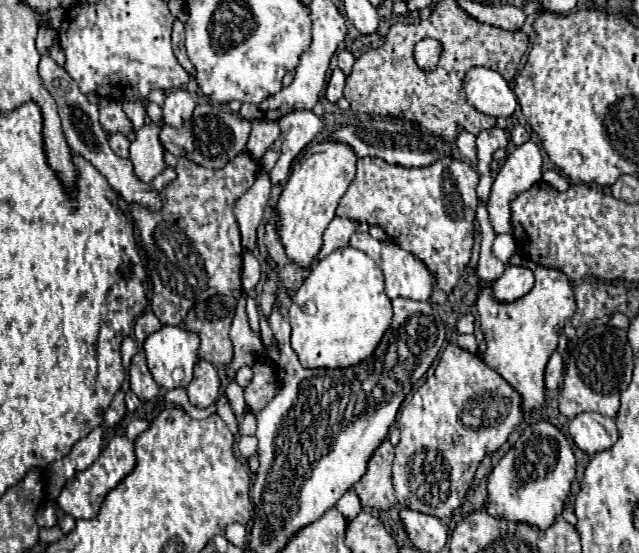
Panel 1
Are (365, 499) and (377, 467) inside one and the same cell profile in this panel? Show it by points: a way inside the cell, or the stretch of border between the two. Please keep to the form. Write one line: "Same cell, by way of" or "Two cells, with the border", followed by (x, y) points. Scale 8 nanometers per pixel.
Same cell, by way of (371, 483)

